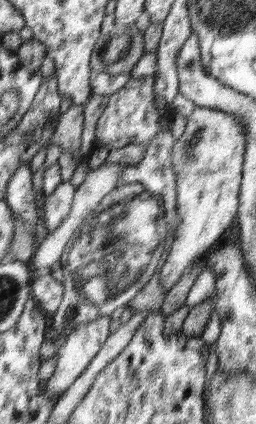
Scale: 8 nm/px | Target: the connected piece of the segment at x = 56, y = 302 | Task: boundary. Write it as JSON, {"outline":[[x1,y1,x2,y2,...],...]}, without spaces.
{"outline":[[41,268,34,273,34,295,35,301,49,314,53,315,60,304,64,295,64,287,51,276,50,268]]}

